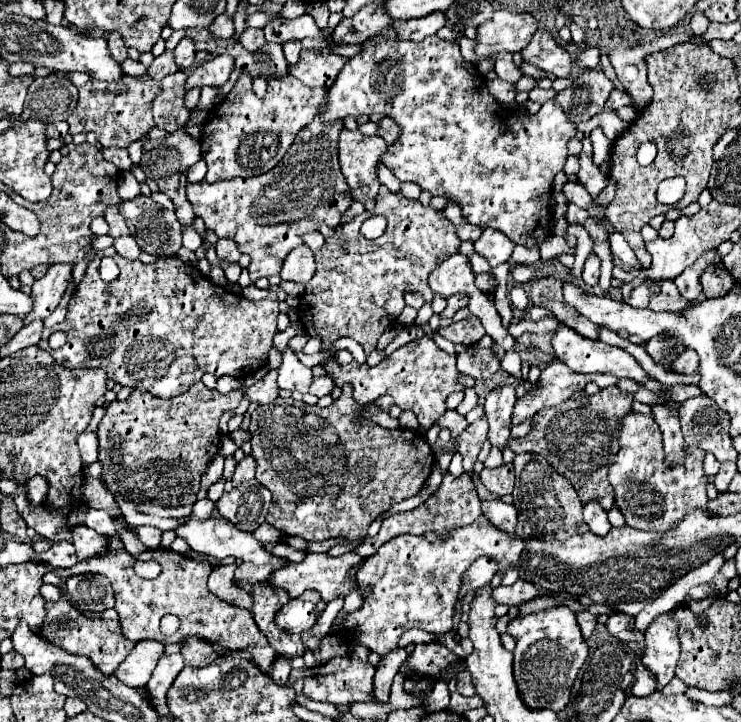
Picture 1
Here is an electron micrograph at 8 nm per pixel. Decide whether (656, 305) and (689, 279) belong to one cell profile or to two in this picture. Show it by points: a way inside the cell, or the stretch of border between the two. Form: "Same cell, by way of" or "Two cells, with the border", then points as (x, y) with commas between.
Two cells, with the border (674, 280), (675, 285), (678, 287), (680, 291), (680, 294), (691, 303)

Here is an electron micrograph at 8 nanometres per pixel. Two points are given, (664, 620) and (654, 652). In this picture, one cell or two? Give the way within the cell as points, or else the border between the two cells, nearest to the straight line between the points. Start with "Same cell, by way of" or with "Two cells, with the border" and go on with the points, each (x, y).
Same cell, by way of (652, 652)

